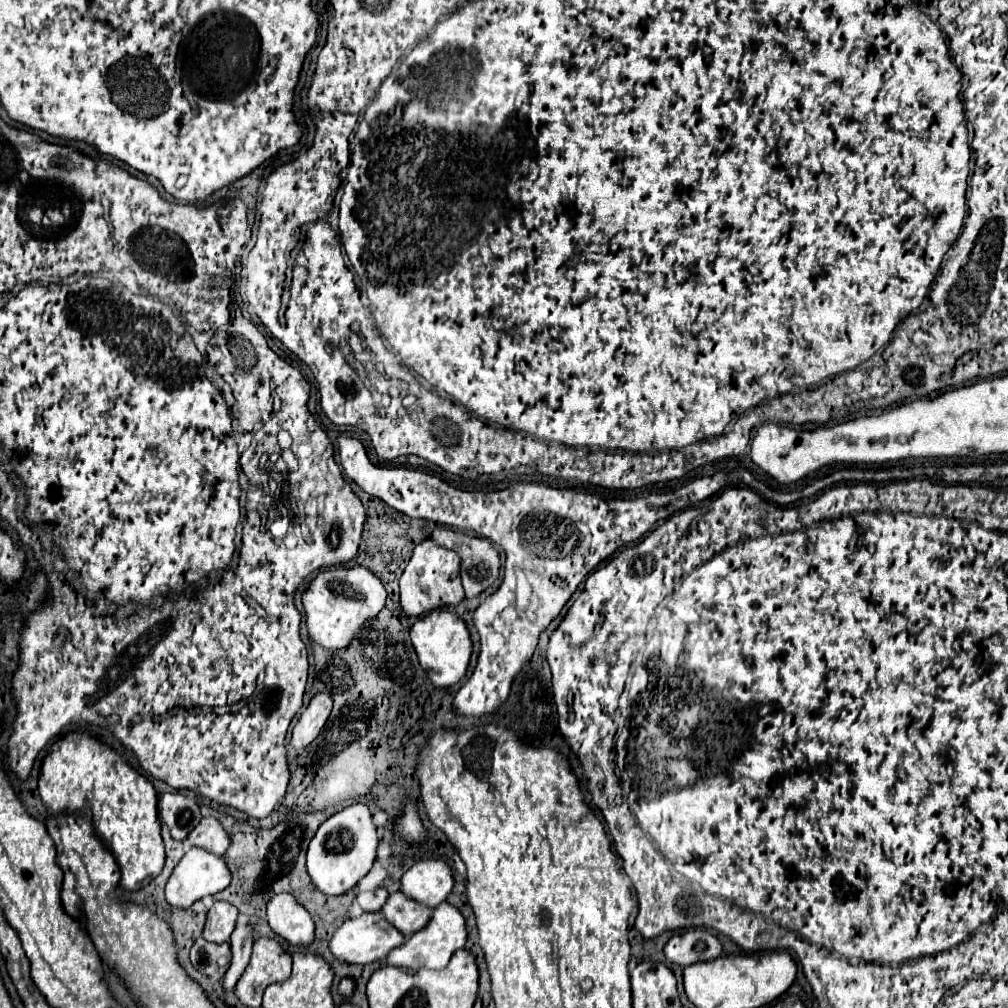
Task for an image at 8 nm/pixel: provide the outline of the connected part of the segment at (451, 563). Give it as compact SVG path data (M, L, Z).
M430 538L414 548L414 554L400 578L400 604L408 616L428 614L436 608L456 606L464 600L460 584L460 556L454 550L434 544Z

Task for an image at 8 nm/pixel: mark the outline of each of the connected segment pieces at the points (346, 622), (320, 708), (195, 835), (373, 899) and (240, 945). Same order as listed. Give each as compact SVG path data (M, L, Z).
M338 566L320 572L302 594L310 640L330 650L346 648L352 636L360 630L360 624L376 616L384 608L384 602L386 602L386 590L382 582L368 568Z
M316 694L310 704L306 706L306 710L302 712L300 720L296 722L294 730L292 730L292 740L290 744L294 748L306 748L322 730L322 726L326 724L328 716L332 710L332 698L328 694Z
M210 816L210 818L202 818L202 822L194 828L194 832L188 836L188 844L198 848L208 848L210 852L222 856L230 846L230 838L224 826Z
M380 886L376 888L376 892L360 892L356 902L362 906L364 912L378 912L386 904L386 898L388 898L388 890Z
M248 922L238 924L236 930L230 936L230 946L232 946L232 964L228 968L228 972L224 974L222 982L226 990L234 990L238 978L242 976L244 968L248 966L250 960L250 952L252 952L252 944L254 944L254 936L252 936L252 928Z

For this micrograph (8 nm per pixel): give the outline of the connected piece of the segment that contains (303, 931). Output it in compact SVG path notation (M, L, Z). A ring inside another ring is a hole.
M288 894L272 896L268 902L268 924L292 946L308 946L314 938L312 916L296 902L294 896Z

